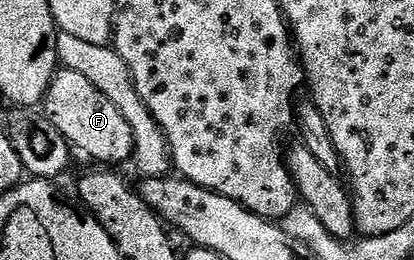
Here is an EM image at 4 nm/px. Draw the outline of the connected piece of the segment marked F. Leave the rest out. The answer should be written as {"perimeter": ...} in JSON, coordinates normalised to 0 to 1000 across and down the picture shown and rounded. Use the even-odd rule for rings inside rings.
{"perimeter":[[[155,258],[114,354],[109,427],[133,465],[133,481],[152,496],[164,542],[184,558],[191,550],[215,596],[232,600],[239,623],[314,619],[324,604],[321,485],[295,431],[287,388],[220,312],[208,273]]]}

